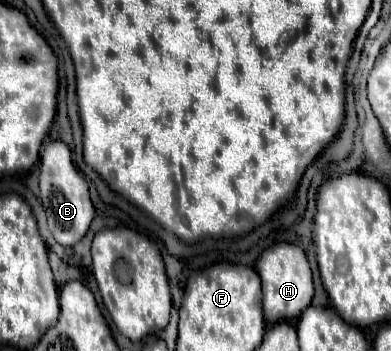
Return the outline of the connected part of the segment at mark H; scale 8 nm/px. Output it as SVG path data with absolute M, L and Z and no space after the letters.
M281 242L267 248L257 262L257 272L263 284L263 314L269 324L293 320L311 304L313 276L305 252L299 246Z

